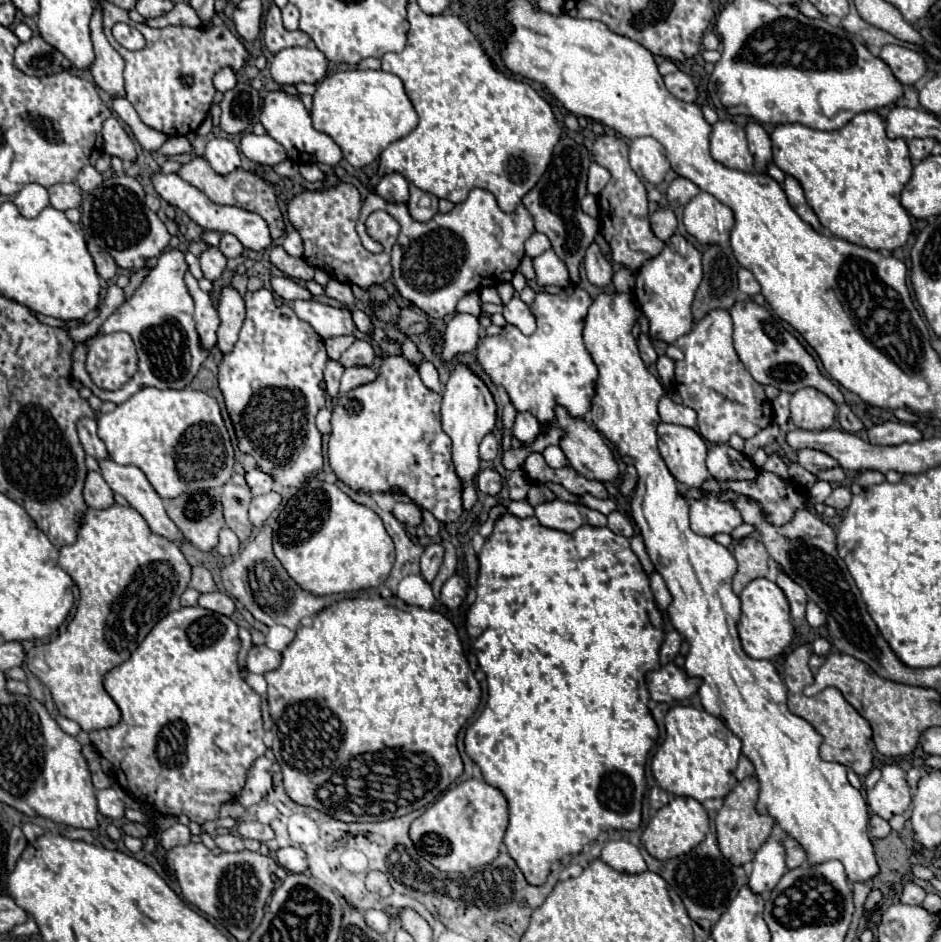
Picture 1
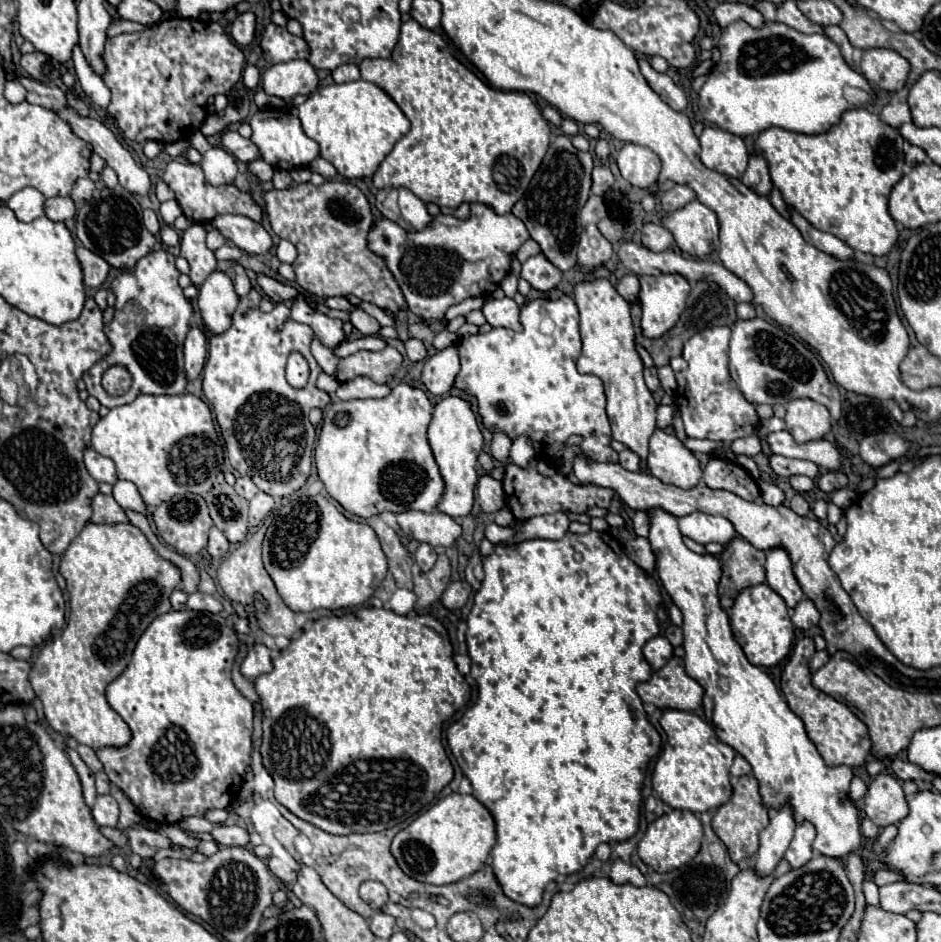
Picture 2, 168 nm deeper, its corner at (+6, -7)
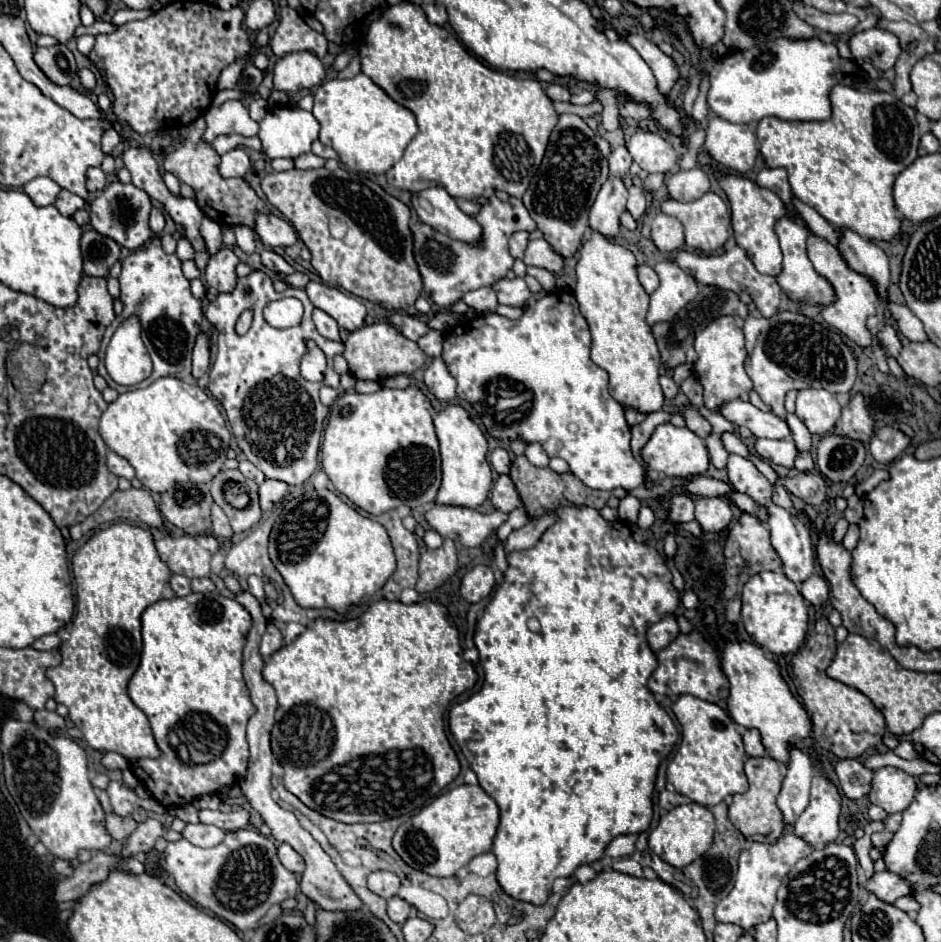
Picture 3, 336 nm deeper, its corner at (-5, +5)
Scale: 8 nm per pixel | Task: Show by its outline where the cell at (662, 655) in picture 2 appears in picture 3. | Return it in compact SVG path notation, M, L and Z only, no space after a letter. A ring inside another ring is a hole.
M668 615L666 619L660 619L658 623L654 623L648 629L646 639L648 639L648 645L652 651L660 651L668 643L672 643L678 637L678 633L680 633L680 629L678 629L676 619L672 615Z

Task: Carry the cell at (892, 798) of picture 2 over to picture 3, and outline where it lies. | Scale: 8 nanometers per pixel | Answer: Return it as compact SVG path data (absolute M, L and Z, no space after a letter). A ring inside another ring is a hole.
M880 767L874 771L868 799L872 805L886 809L888 813L904 811L916 795L916 779L896 767Z

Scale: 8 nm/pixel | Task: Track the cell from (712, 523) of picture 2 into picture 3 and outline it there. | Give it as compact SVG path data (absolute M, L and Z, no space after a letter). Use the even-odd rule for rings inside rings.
M698 497L696 499L696 521L708 533L724 531L732 521L730 503L724 497Z

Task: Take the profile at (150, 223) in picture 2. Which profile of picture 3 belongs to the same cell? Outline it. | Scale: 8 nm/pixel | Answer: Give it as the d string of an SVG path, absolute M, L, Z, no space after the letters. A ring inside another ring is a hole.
M152 209L152 213L150 213L150 229L158 235L162 229L164 229L164 213L160 211L160 209Z

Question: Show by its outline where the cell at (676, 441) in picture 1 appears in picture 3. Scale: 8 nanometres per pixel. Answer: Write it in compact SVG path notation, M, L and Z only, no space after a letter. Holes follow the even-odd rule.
M664 423L654 429L652 437L642 447L640 457L644 459L644 463L650 469L664 473L668 477L696 477L696 475L706 473L706 469L710 465L710 457L708 457L708 449L704 445L704 439L694 435L688 427L674 427L670 423Z

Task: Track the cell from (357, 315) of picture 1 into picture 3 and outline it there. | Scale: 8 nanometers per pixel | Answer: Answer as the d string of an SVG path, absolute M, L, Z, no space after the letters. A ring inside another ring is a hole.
M266 249L266 251L262 251L260 255L262 255L262 263L264 263L270 271L274 271L274 273L284 273L284 275L294 273L294 267L292 267L290 263L286 263L284 257L280 257L278 253L274 253L272 249Z

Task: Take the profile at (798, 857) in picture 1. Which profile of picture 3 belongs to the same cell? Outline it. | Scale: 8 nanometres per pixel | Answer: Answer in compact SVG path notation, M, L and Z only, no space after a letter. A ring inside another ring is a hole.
M822 773L812 779L810 803L794 823L794 833L812 847L832 843L838 833L838 821L842 813L842 797L836 785Z

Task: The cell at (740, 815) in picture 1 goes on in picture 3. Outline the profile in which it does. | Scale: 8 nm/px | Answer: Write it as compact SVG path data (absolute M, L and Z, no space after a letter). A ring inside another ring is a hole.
M748 757L744 763L744 773L750 781L750 787L742 795L734 795L734 801L728 809L728 817L732 825L748 839L748 841L760 841L760 843L774 843L784 833L784 819L778 811L776 797L780 793L782 785L782 773L780 763L772 757Z

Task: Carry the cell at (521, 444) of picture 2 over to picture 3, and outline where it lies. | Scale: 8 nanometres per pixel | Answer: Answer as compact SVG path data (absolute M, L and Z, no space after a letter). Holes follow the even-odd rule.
M530 443L530 445L526 445L526 457L528 457L528 461L530 461L534 467L546 467L548 461L550 461L550 457L546 455L546 451L542 449L540 443Z

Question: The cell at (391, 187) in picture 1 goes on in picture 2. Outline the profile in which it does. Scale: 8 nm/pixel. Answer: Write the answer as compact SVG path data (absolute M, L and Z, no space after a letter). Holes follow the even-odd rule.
M405 187L399 189L397 203L399 203L399 211L401 211L403 221L409 225L411 231L419 231L425 225L429 225L431 215L427 213L425 203L419 197L415 197L409 189L405 189Z

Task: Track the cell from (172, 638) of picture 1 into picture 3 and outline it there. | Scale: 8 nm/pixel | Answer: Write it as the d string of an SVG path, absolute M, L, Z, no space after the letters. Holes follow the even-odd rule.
M212 591L156 601L142 613L140 621L144 649L140 667L128 685L128 693L134 705L150 719L162 757L140 759L132 765L134 775L164 807L192 803L200 795L210 795L224 785L240 783L248 765L246 723L250 715L254 715L254 705L242 677L242 649L252 627L250 613L238 601Z

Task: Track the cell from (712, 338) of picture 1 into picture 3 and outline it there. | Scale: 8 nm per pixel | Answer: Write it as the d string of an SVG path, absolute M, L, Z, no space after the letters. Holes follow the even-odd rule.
M726 315L714 319L694 341L694 349L698 353L698 361L694 363L694 371L704 387L704 403L710 411L718 413L718 405L732 401L732 399L748 399L752 391L752 381L744 371L744 361L748 357L744 347L744 333L742 333L744 319L738 315Z

